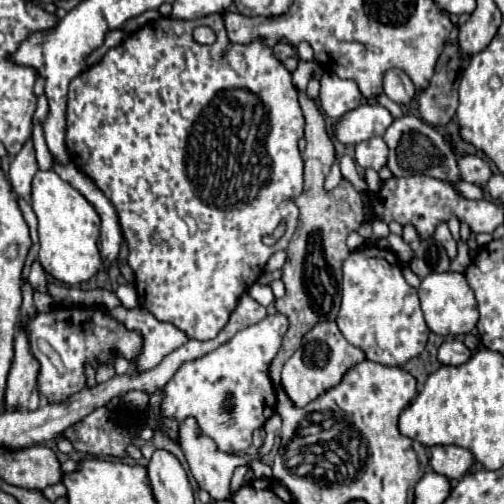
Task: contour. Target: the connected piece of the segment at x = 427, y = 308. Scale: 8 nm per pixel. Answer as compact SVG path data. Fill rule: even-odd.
M441 272L441 274L429 274L421 280L419 286L419 298L421 298L421 310L425 314L425 322L431 328L431 332L439 336L461 336L469 334L479 320L477 312L477 298L473 290L467 284L467 278L459 272Z

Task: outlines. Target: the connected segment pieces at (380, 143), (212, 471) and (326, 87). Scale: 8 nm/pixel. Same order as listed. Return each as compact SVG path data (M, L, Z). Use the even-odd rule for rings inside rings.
M371 138L367 142L357 144L355 148L355 162L363 168L379 170L387 164L387 146L383 138Z
M275 412L264 425L266 437L263 446L259 448L259 452L257 452L255 456L231 456L231 454L221 452L221 450L217 448L217 444L215 444L209 436L201 434L201 428L197 426L197 420L195 420L195 418L185 418L185 420L179 422L179 438L177 438L177 442L179 442L179 446L181 446L183 454L185 454L185 458L187 458L187 462L189 462L189 468L191 468L193 476L197 478L199 486L201 486L203 490L207 490L213 500L223 500L223 498L227 498L227 496L231 494L229 482L231 482L233 470L235 470L237 466L241 466L241 464L255 464L255 476L257 476L257 478L271 478L271 476L273 476L271 468L269 468L267 464L263 464L261 458L273 448L275 439L280 432L281 424L281 419L277 412Z
M325 72L321 76L321 92L319 92L321 110L329 118L341 118L349 110L355 110L363 102L361 90L357 90L355 82L337 78L337 74Z

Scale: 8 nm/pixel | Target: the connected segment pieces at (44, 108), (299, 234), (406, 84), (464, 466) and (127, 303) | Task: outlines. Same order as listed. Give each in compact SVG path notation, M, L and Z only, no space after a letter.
M39 96L37 100L37 110L33 114L33 124L41 124L49 114L49 104L47 104L47 98L45 96Z
M299 90L299 102L305 114L305 140L307 148L303 154L305 162L305 190L297 198L299 206L299 224L297 230L289 242L287 248L287 262L283 266L283 284L285 284L285 296L275 300L277 312L285 314L289 318L289 330L283 338L283 352L279 352L269 368L271 380L277 386L281 380L281 368L291 358L291 354L301 344L303 336L317 324L325 320L335 320L339 314L341 304L341 266L343 260L349 256L347 248L347 236L361 226L365 220L363 214L363 196L347 182L343 180L341 186L337 186L331 192L323 190L323 180L329 174L333 162L335 162L335 148L331 142L331 136L327 134L325 116L321 114L317 102L305 94L305 90Z
M391 68L383 76L383 92L397 104L407 104L415 96L415 86L403 70Z
M433 446L431 448L431 466L437 474L447 478L461 478L475 464L475 458L469 450L459 446Z
M121 284L115 294L117 294L117 298L121 300L121 304L123 304L125 308L129 308L129 310L133 310L133 308L139 306L139 302L137 302L137 292L135 292L135 286L133 286L133 284Z

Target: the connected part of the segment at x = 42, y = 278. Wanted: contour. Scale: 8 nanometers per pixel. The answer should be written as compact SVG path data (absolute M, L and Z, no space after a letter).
M33 262L33 266L31 266L29 284L31 284L31 288L33 288L33 290L37 290L37 292L41 292L41 294L49 294L49 292L47 292L49 280L47 280L47 274L45 274L45 270L41 268L41 264L39 264L39 262Z

